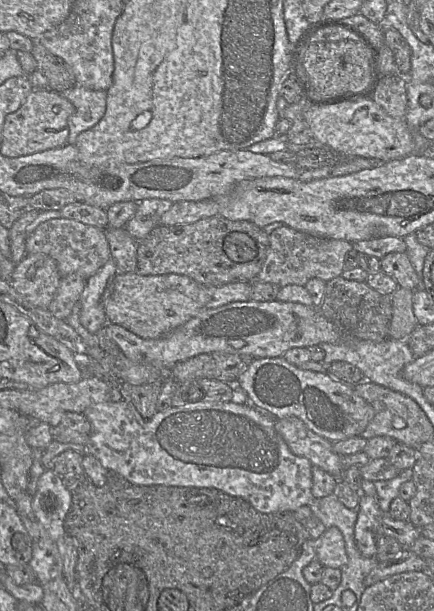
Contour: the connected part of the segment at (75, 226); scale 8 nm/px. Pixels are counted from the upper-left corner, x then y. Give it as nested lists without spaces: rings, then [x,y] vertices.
[[[51,219],[39,225],[26,239],[26,254],[42,253],[53,258],[61,277],[76,274],[88,280],[111,258],[105,229],[73,219]]]

